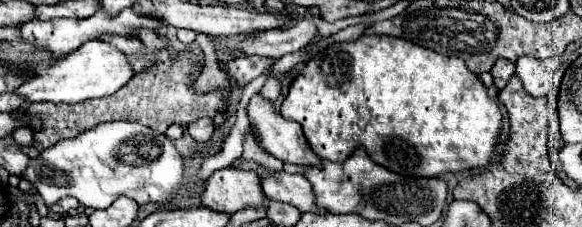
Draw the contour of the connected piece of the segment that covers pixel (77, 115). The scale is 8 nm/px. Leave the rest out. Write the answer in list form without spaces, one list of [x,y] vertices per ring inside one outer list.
[[[179,51],[179,53],[155,53],[157,63],[141,75],[135,75],[121,91],[107,95],[105,99],[91,99],[85,103],[65,105],[65,103],[39,103],[31,105],[25,113],[37,115],[43,119],[43,129],[33,135],[33,145],[43,151],[47,147],[53,147],[61,139],[69,139],[75,135],[81,135],[83,131],[105,123],[105,121],[137,121],[143,125],[149,125],[151,129],[165,133],[171,123],[177,125],[189,125],[201,117],[215,117],[215,113],[223,107],[229,91],[213,91],[207,95],[197,95],[193,89],[193,83],[197,79],[197,71],[201,69],[199,57],[191,51]]]

